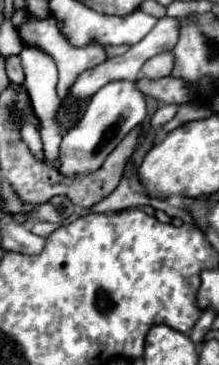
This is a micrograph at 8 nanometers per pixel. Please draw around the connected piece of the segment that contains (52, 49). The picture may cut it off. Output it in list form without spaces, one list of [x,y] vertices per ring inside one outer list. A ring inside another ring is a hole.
[[[49,16],[47,20],[27,20],[27,22],[19,28],[19,34],[21,34],[21,40],[23,40],[25,44],[39,46],[41,50],[45,50],[45,52],[55,60],[57,70],[59,70],[59,84],[57,84],[57,94],[59,94],[59,98],[65,98],[65,96],[67,96],[69,86],[75,82],[75,78],[77,78],[81,72],[85,72],[85,70],[89,70],[89,68],[93,68],[93,66],[97,66],[97,64],[101,64],[101,62],[107,60],[105,48],[99,46],[99,44],[89,44],[89,46],[83,46],[83,48],[71,46],[71,44],[63,38],[63,34],[59,32],[57,22],[55,22],[53,16]]]

